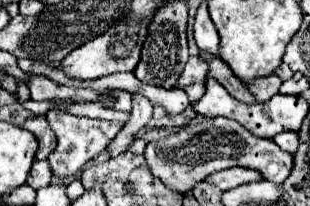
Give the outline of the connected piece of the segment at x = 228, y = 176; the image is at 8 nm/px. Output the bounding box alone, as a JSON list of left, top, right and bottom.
[206,168,262,190]

